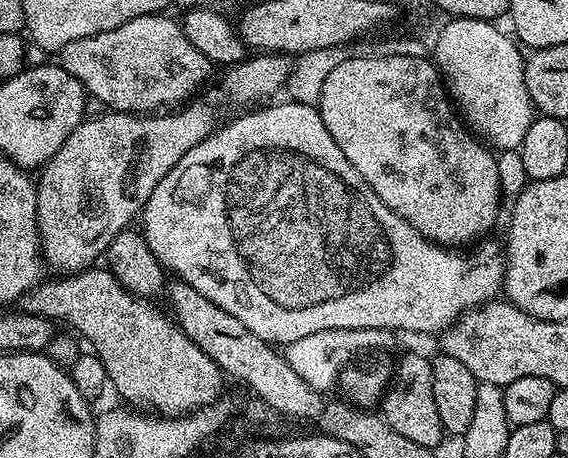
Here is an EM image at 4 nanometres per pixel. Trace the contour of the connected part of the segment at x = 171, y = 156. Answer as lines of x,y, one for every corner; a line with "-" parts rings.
259,52
226,67
223,75
214,79
215,86
204,94
196,93
170,112
99,112
103,114
80,122
69,140
38,171
39,178
37,174
37,224
44,263
60,270
58,273
63,276
94,267
114,238
142,215
153,188
165,180
177,160
215,133
221,122
219,117
227,109
238,111
282,91
290,78
292,63
286,54

